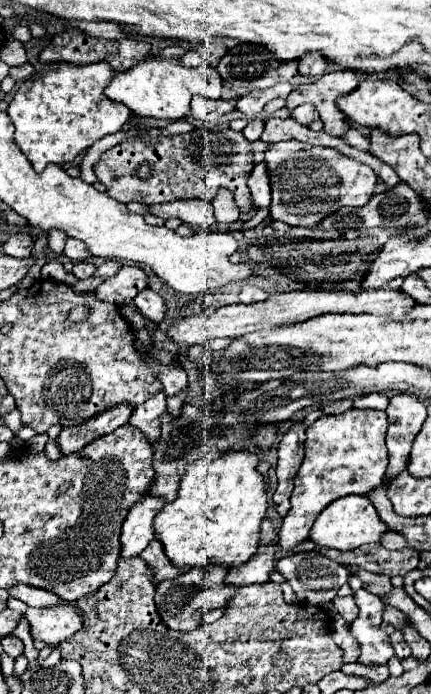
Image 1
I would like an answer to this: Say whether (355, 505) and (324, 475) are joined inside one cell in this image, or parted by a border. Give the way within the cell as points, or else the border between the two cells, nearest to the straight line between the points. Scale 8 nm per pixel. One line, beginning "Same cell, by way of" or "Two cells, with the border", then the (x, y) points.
Two cells, with the border (309, 539), (309, 534), (313, 529), (317, 516), (331, 502), (351, 494), (368, 495)

